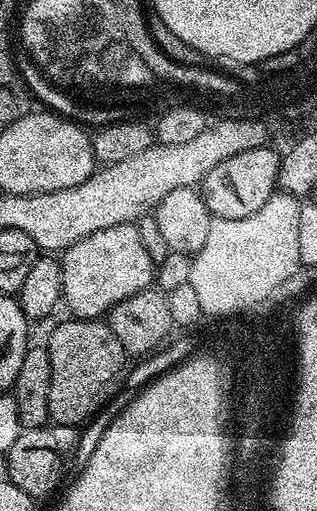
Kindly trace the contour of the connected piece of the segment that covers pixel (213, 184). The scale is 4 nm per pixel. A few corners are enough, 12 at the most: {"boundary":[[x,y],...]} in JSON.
{"boundary":[[242,150],[202,181],[213,217],[246,218],[277,191],[279,151]]}

